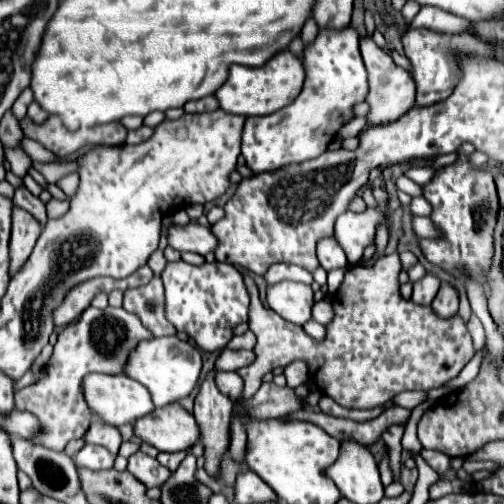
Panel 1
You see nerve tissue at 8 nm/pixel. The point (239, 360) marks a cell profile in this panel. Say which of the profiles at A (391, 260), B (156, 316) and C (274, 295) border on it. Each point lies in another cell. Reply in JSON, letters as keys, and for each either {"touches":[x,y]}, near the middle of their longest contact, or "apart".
{"A":{"touches":[251,362]},"B":"apart","C":"apart"}

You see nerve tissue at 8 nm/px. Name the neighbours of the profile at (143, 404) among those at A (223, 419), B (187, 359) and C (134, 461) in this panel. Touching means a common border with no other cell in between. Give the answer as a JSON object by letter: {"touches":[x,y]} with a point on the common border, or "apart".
{"A":"apart","B":{"touches":[143,385]},"C":"apart"}

